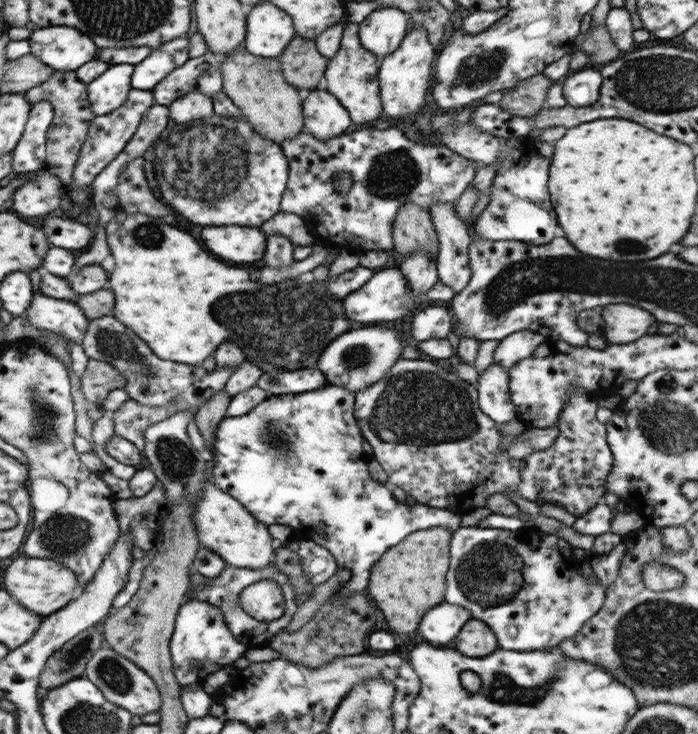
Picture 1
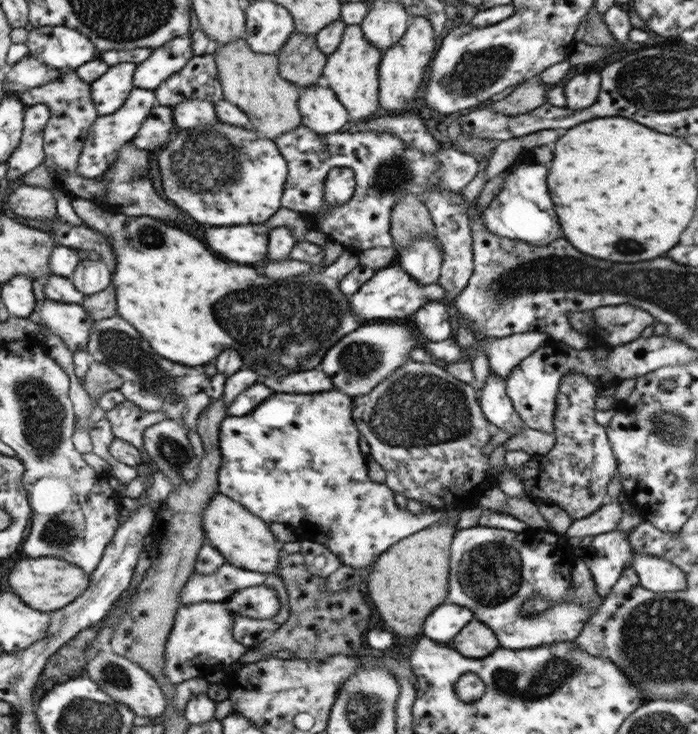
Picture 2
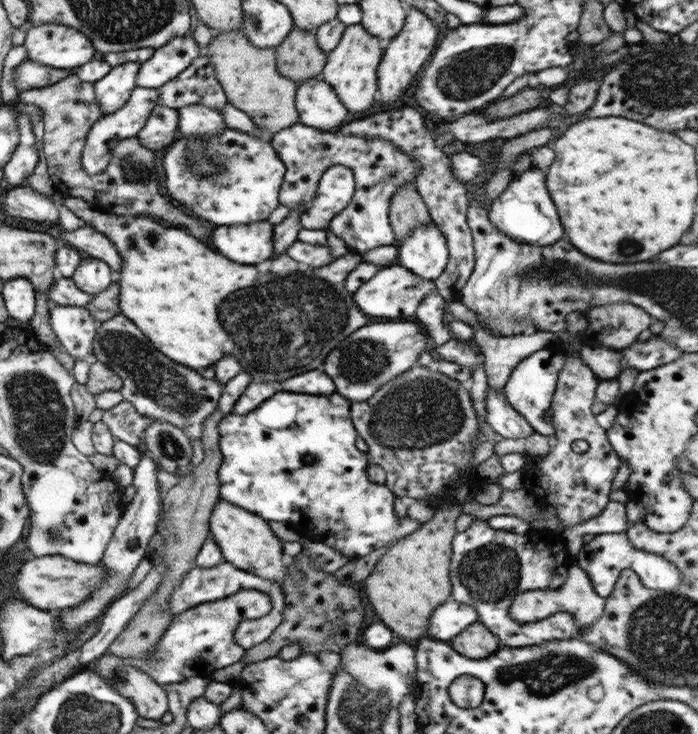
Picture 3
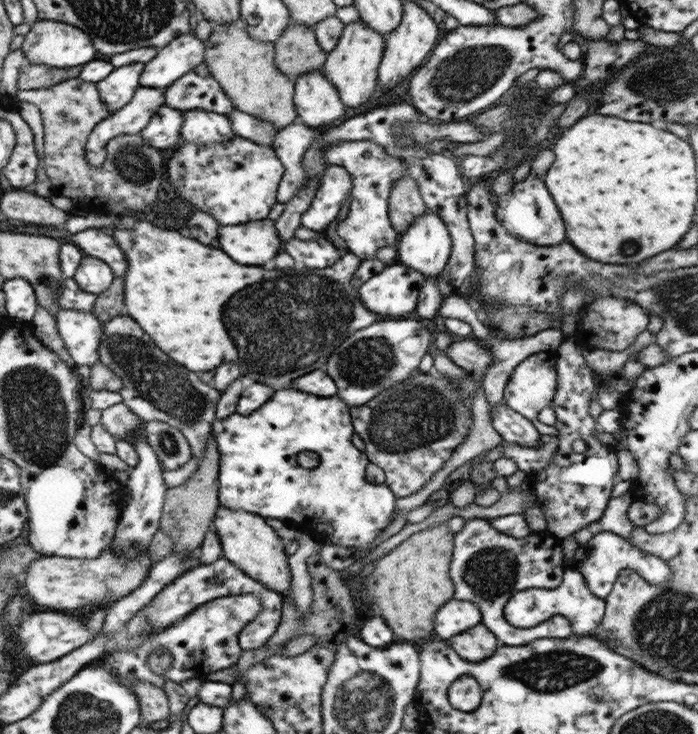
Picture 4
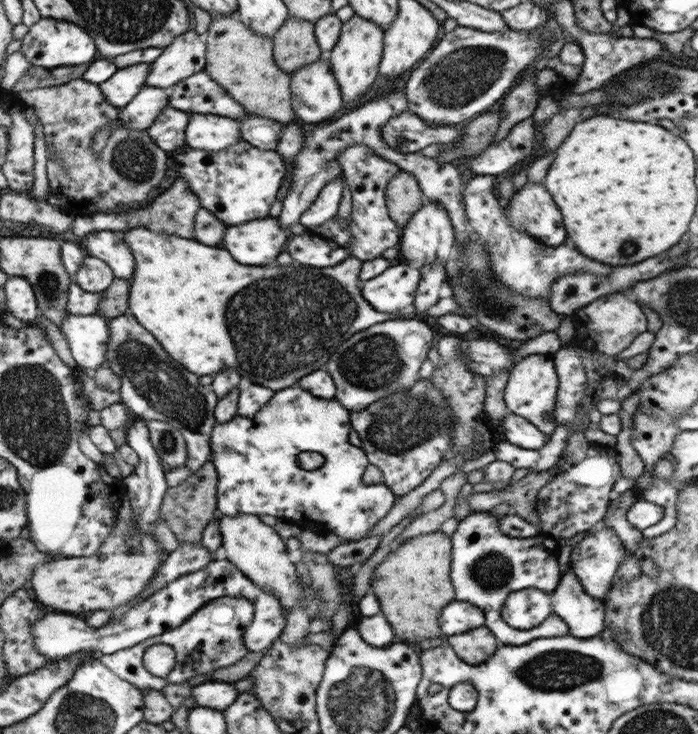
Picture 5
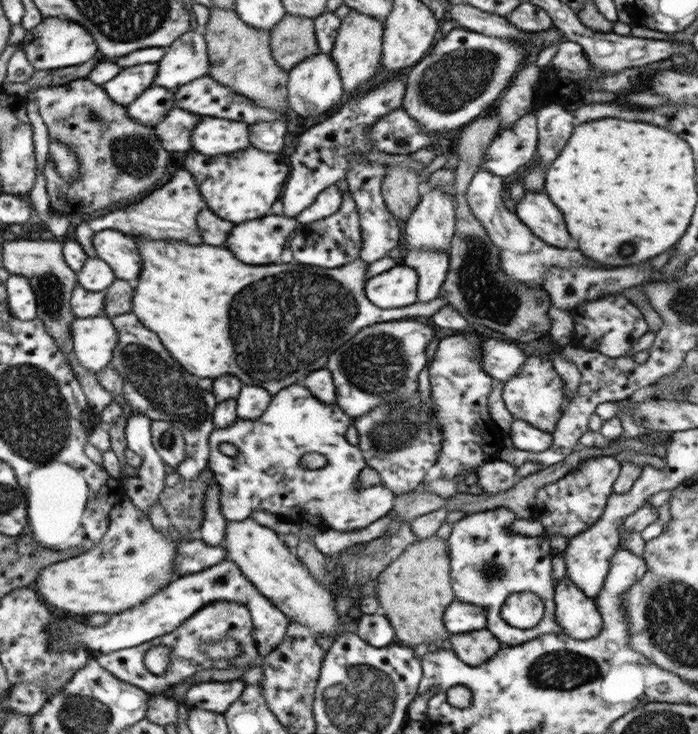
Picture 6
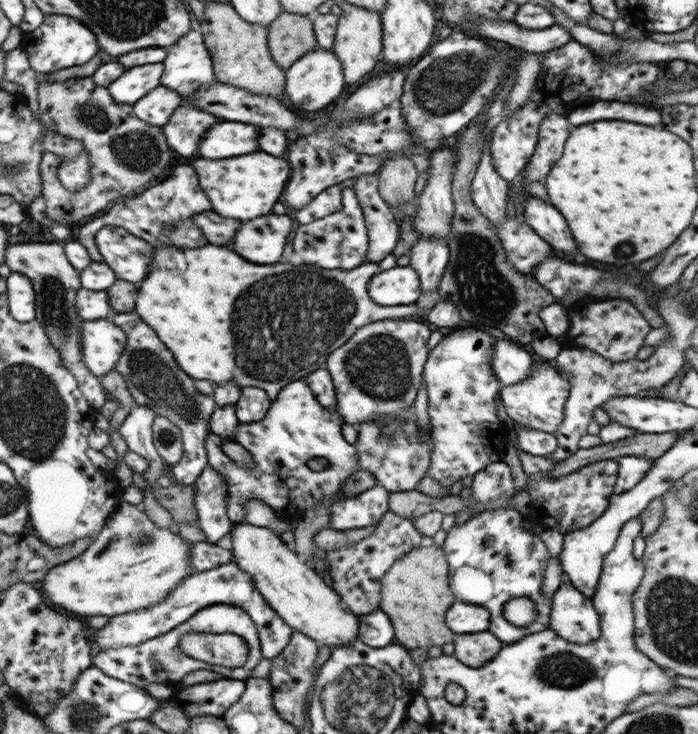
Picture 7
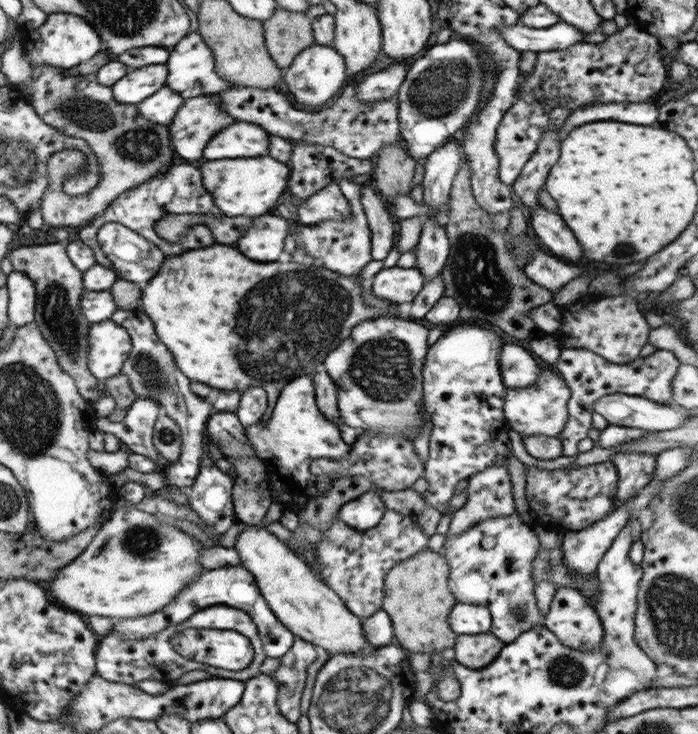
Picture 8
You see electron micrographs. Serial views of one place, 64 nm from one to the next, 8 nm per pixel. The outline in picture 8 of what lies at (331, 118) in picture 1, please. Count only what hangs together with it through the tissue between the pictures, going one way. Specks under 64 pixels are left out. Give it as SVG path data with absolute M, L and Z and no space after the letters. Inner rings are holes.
M307 46L305 50L301 50L291 66L287 70L283 70L283 82L287 86L287 92L293 96L295 102L301 102L303 106L321 106L327 100L331 100L339 88L343 88L343 84L347 84L347 74L345 74L345 60L331 48L331 46Z

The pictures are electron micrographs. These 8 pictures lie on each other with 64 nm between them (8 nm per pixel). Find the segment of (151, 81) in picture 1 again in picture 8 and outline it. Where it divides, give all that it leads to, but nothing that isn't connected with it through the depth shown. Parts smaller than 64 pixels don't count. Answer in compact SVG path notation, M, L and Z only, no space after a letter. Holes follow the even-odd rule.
M189 32L187 36L183 36L179 40L179 44L175 44L175 48L169 50L167 56L167 88L171 92L177 92L183 100L195 98L195 96L209 96L215 92L223 92L227 88L237 88L237 84L229 84L223 78L219 78L219 74L215 72L215 60L211 50L205 46L203 38L199 32Z

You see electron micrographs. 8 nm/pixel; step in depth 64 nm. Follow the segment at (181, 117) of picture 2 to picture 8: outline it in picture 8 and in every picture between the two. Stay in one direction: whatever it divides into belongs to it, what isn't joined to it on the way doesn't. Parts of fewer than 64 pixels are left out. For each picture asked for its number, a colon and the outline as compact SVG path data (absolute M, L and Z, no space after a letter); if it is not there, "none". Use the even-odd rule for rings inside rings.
3: M193 104L177 110L179 110L179 132L183 134L185 140L215 138L227 128L223 116L217 110L211 110L209 106Z
4: M183 110L181 138L193 144L221 144L235 136L231 122L223 114L213 114L205 110Z
5: M189 114L189 126L185 128L185 142L189 148L221 152L243 140L239 122L213 114Z
6: M203 116L193 130L193 152L205 156L223 156L251 148L249 126L221 118Z
7: M223 122L213 124L199 144L199 158L219 160L239 154L249 154L261 150L259 146L261 128L243 122Z
8: M235 122L223 128L203 150L203 158L221 160L221 158L251 158L269 154L269 134L255 124Z

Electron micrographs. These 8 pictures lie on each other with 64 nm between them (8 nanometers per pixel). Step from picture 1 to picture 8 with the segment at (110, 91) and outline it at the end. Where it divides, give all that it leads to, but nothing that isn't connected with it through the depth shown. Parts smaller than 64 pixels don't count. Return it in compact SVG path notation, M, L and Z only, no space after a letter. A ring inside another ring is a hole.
M149 64L141 68L133 68L121 80L117 80L111 90L113 98L119 104L139 104L159 88L167 84L167 66L165 64Z

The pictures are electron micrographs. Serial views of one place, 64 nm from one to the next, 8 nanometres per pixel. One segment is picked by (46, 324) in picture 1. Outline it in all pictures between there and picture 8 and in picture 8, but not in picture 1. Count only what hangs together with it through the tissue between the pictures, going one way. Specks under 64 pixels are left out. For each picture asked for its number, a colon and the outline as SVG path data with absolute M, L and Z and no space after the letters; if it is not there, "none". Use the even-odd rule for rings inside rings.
2: M43 298L43 302L35 302L35 312L31 320L51 330L53 336L59 336L71 354L87 350L93 320L87 316L83 306L61 304Z
3: M49 304L47 314L49 326L67 354L75 360L91 362L97 322L91 318L87 308Z
4: M59 308L55 312L55 328L75 366L93 366L99 362L103 324L91 312L75 312Z
5: M67 314L59 330L69 344L77 368L91 372L105 364L109 344L109 328L105 318Z
6: M75 318L69 332L73 336L73 352L81 366L97 374L111 364L115 344L119 340L115 328L111 326L111 318Z
7: M109 318L81 322L79 336L83 346L83 362L93 376L99 378L117 368L127 346L127 338Z
8: M111 320L89 324L89 372L103 384L103 380L117 376L131 352L127 332Z

